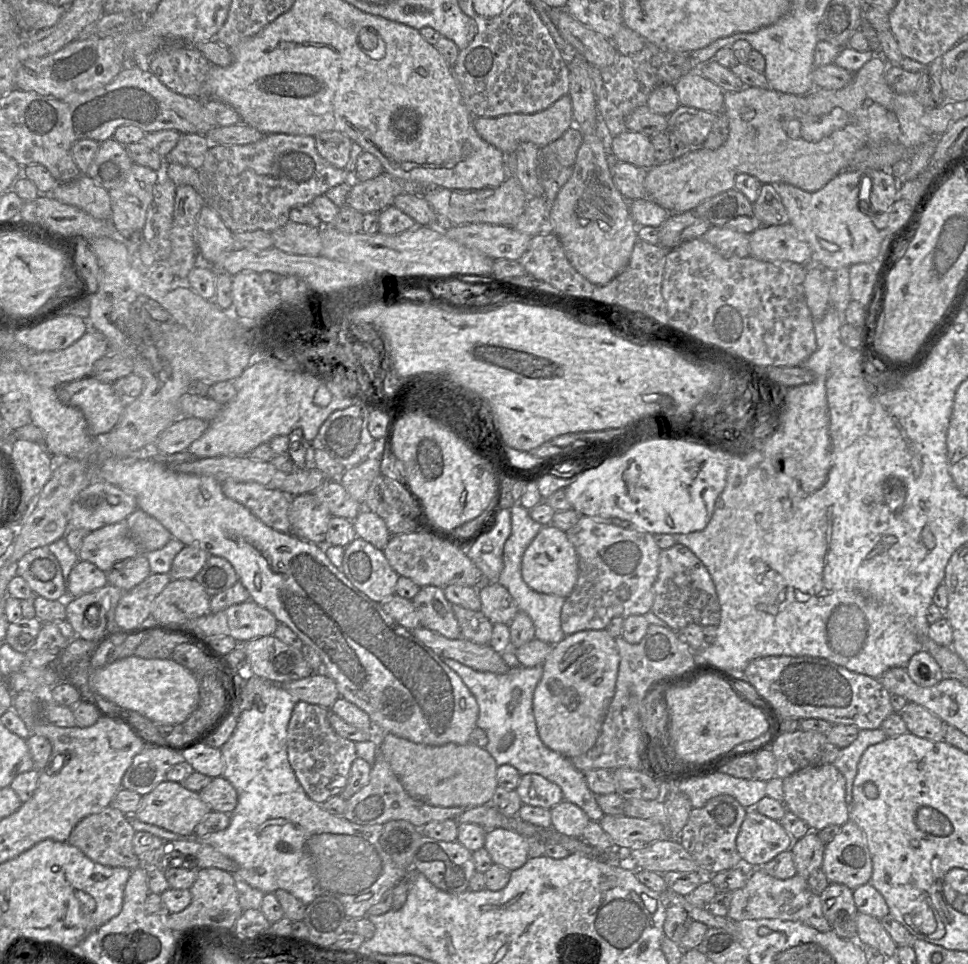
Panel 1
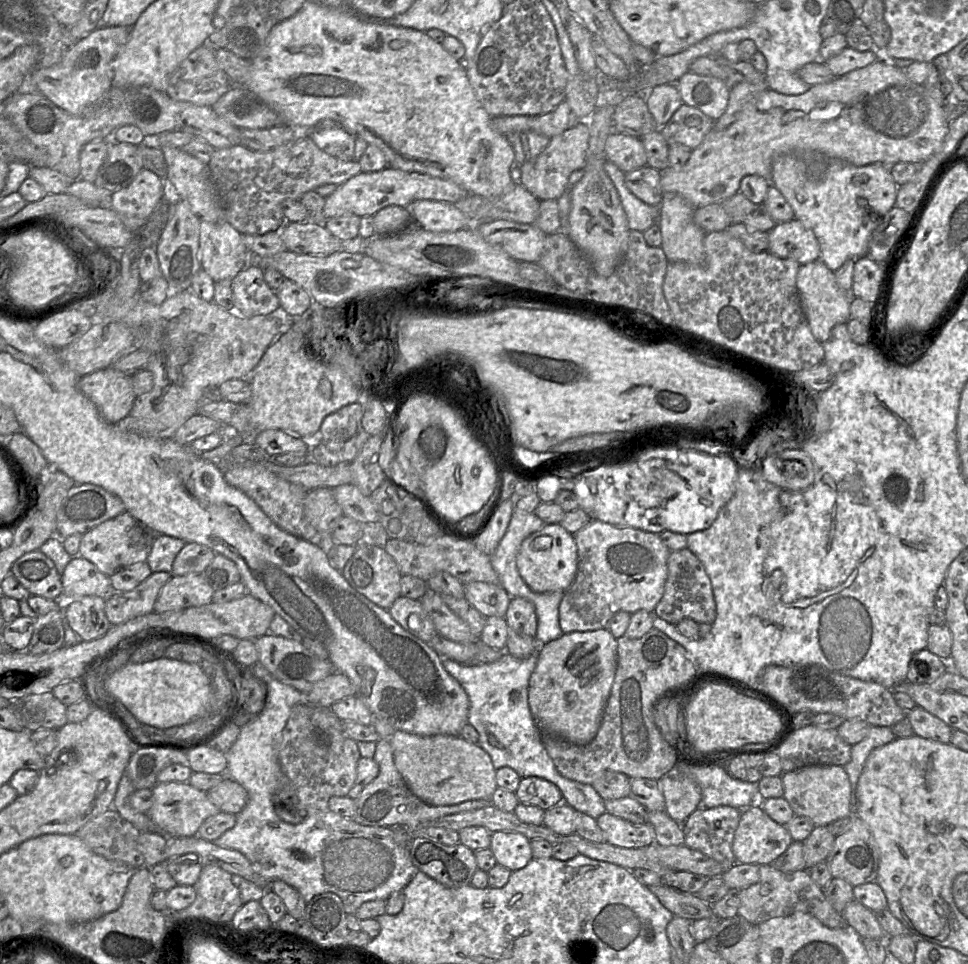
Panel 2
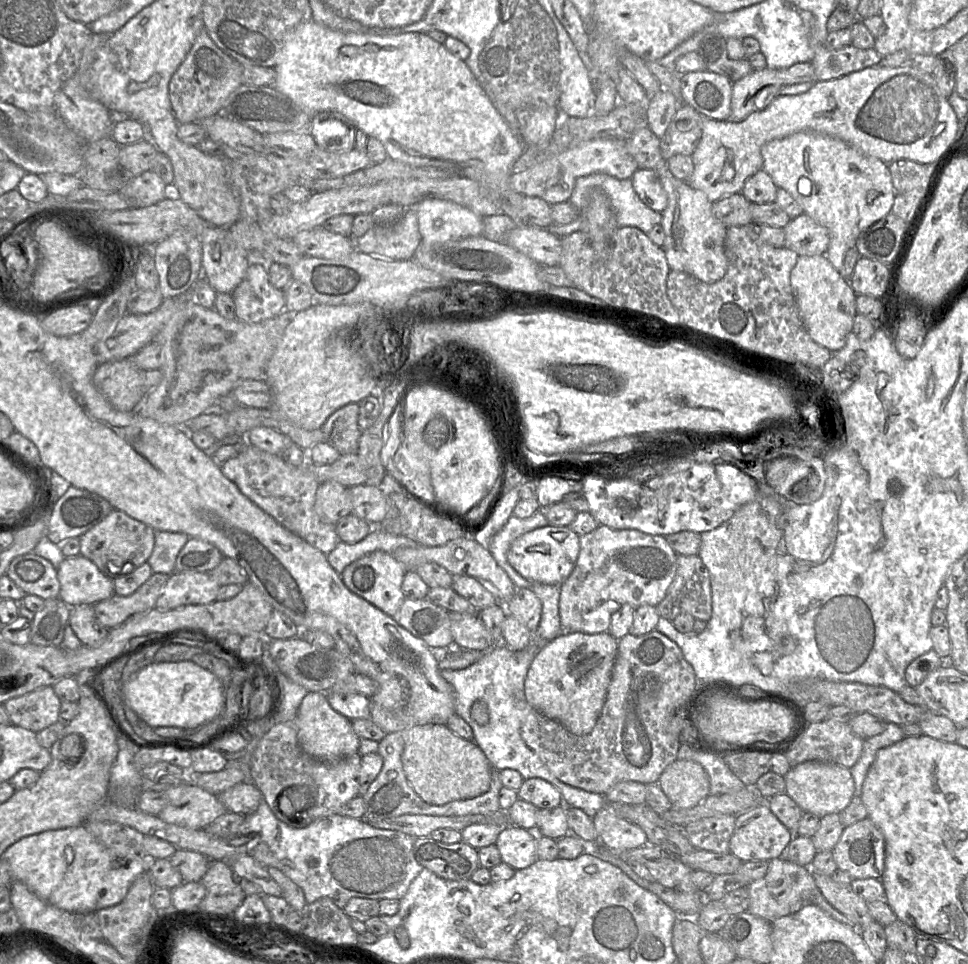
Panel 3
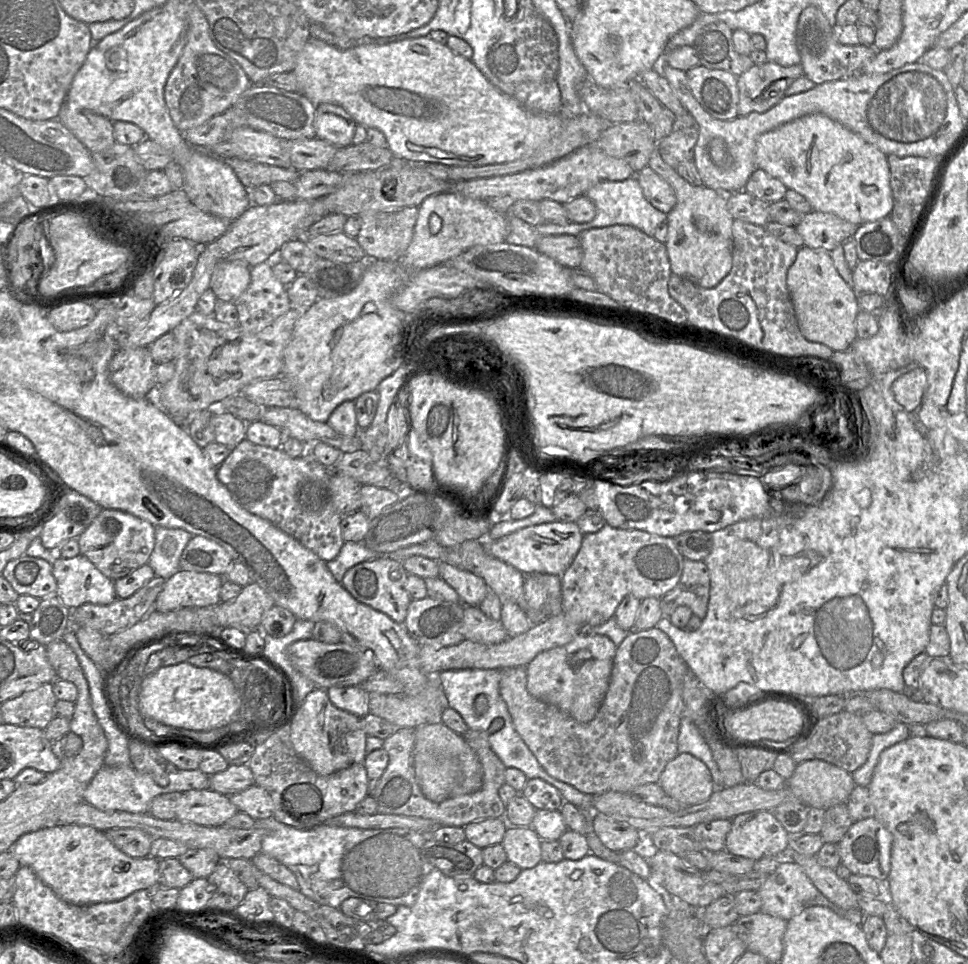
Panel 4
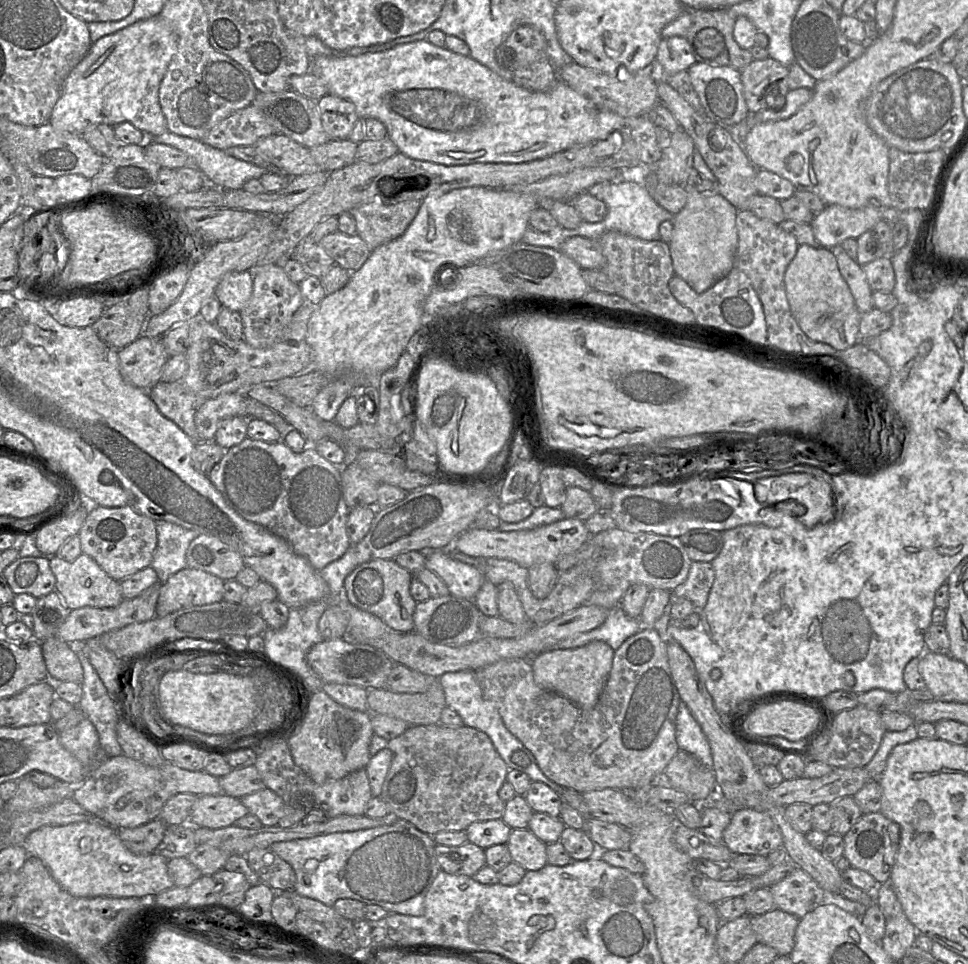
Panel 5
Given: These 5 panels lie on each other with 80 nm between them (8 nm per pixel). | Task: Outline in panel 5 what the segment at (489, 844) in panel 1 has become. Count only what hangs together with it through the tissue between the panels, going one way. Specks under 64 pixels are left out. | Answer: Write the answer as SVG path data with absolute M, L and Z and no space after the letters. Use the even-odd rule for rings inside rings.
M528 828L512 830L507 842L512 861L526 871L537 871L548 864L546 845Z

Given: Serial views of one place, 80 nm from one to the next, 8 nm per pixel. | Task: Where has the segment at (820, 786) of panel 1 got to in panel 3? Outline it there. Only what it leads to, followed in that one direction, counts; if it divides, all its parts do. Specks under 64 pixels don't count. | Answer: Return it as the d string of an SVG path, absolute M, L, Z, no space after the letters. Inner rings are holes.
M806 761L800 763L783 776L785 792L803 812L813 813L820 818L830 813L840 813L854 796L855 785L848 768L835 763Z

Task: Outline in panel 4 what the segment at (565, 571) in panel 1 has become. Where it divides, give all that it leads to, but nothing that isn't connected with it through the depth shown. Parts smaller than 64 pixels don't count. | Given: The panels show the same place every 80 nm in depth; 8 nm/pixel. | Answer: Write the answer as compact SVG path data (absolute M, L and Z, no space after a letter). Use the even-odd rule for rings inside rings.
M554 521L526 527L495 541L483 540L490 555L516 568L523 574L561 576L576 557L583 540L576 522Z

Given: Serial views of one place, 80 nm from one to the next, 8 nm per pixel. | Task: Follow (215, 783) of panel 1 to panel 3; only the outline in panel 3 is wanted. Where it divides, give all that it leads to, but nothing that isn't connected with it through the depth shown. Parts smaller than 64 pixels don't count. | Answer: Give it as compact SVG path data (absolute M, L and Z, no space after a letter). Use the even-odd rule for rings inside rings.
M252 781L238 783L217 795L227 811L251 815L263 800L261 791Z

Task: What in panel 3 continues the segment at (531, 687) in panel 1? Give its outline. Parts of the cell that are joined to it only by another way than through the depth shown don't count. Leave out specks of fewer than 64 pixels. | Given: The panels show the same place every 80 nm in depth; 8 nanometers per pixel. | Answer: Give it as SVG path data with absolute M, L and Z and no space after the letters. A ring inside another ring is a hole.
M538 641L531 642L521 651L512 651L503 643L496 643L476 663L465 669L442 670L441 676L453 689L455 714L463 718L471 727L473 741L483 751L492 769L497 771L516 770L524 780L542 778L559 790L563 799L562 805L579 808L592 818L608 804L605 797L561 782L521 737L521 726L526 708L525 678L538 651ZM477 700L483 700L488 705L489 721L485 726L479 725L471 717L471 707Z

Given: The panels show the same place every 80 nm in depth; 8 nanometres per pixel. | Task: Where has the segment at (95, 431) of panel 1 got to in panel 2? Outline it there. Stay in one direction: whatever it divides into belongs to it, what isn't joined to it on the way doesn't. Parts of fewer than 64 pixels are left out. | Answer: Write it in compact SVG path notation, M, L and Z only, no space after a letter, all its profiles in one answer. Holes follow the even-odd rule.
M107 367L80 377L78 387L94 403L101 417L106 422L117 424L129 414L137 398L132 386L131 377L117 371L113 367Z

